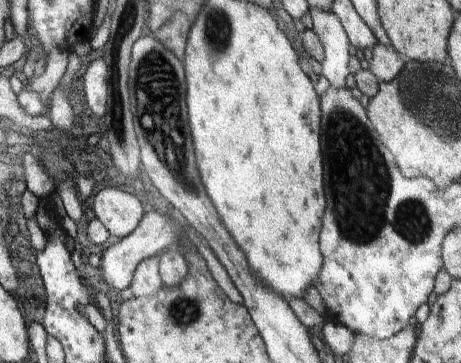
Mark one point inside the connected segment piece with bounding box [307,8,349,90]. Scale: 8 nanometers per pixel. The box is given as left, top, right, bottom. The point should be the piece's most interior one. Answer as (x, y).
(329, 31)

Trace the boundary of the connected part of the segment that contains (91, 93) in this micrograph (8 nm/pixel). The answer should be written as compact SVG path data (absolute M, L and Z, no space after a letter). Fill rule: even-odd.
M101 58L93 60L83 70L81 82L83 82L83 96L87 106L97 118L103 118L107 106L107 64Z

